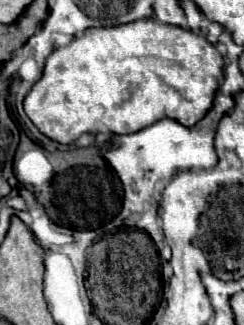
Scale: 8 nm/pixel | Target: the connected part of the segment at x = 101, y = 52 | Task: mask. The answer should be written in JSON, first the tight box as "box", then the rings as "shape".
{"box":[23,20,223,144],"shape":[[[135,20],[111,28],[89,28],[71,44],[53,50],[45,62],[41,80],[31,88],[23,104],[25,114],[45,136],[61,144],[71,144],[87,132],[131,134],[161,118],[173,118],[183,126],[193,126],[213,106],[221,76],[223,56],[203,36],[155,20]]]}

